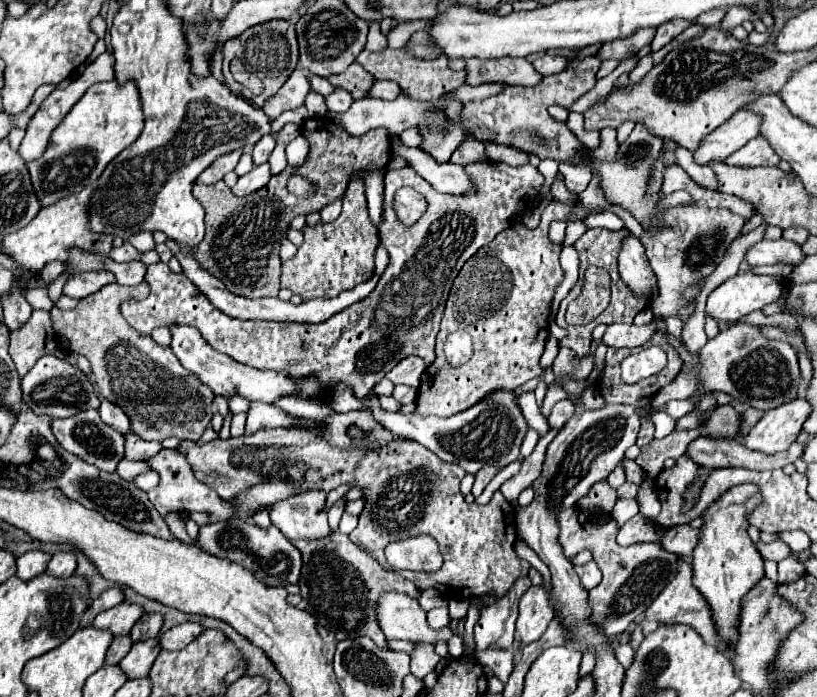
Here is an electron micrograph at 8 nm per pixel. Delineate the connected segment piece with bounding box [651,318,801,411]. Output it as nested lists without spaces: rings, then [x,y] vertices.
[[[654,318],[655,331],[664,333],[668,342],[678,351],[683,360],[681,375],[667,387],[663,387],[655,399],[652,399],[652,407],[657,410],[661,405],[673,401],[673,399],[689,399],[699,395],[699,381],[703,383],[703,391],[711,395],[713,391],[729,393],[731,397],[739,397],[739,401],[749,403],[751,407],[759,411],[771,411],[791,399],[797,397],[799,391],[799,365],[797,365],[797,353],[795,349],[785,341],[769,341],[761,335],[761,329],[751,323],[737,323],[731,325],[727,331],[721,331],[717,337],[709,339],[705,347],[699,349],[699,353],[692,354],[683,347],[680,341],[667,332],[663,320]]]

